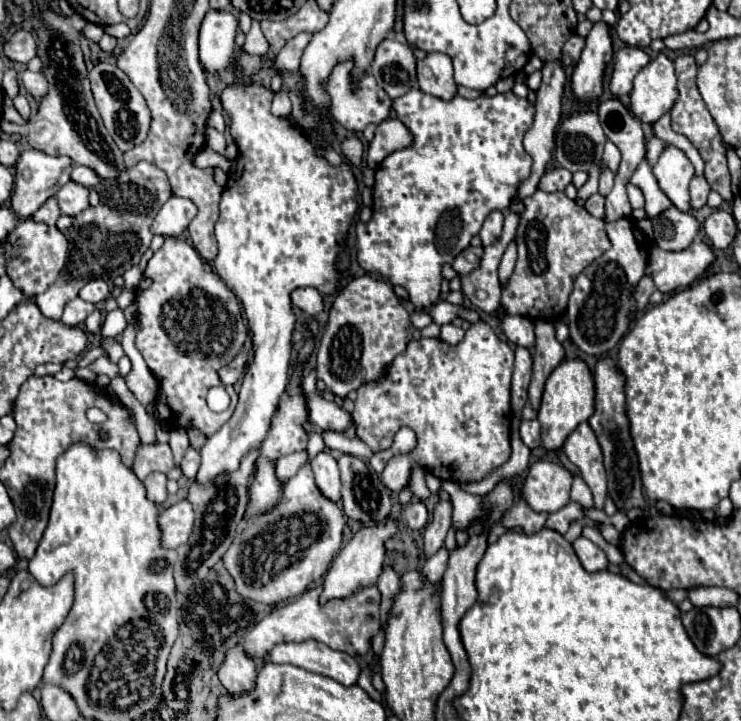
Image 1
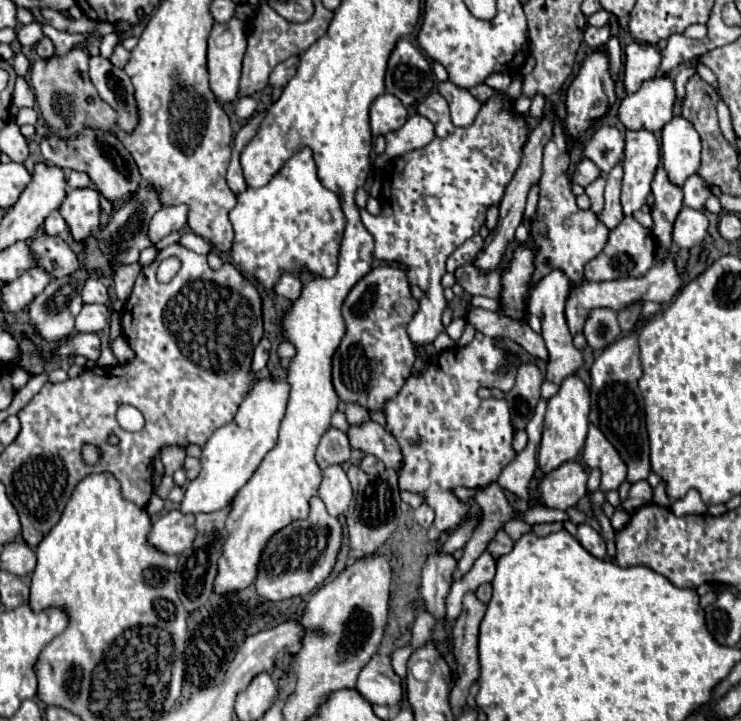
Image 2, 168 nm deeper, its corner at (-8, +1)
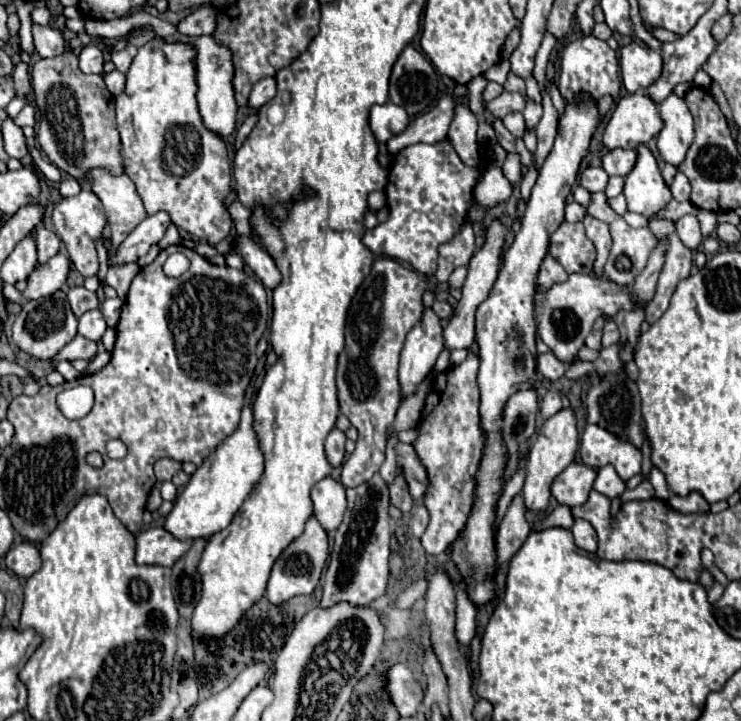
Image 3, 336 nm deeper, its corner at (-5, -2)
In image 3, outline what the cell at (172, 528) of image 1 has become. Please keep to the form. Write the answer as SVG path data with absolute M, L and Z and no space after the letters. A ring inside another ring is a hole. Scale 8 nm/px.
M149 527L137 533L135 561L141 565L165 565L171 567L191 547L191 539L177 539L165 531L165 527Z

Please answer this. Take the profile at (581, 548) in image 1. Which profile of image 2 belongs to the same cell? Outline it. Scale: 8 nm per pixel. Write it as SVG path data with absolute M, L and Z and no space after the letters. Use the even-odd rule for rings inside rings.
M578 524L578 542L596 558L606 558L606 544L590 524Z

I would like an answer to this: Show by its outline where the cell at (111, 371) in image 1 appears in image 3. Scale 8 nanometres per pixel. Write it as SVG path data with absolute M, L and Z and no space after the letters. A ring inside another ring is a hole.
M77 335L75 339L71 339L55 357L53 357L53 363L59 363L59 361L75 361L75 359L85 359L85 361L91 361L97 353L97 343Z

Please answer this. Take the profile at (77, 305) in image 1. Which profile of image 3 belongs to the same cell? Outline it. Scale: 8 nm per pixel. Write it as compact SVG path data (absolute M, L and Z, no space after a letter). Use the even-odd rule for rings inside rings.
M93 309L93 311L87 311L85 315L79 317L79 333L91 341L99 341L105 333L107 325L105 325L105 319L103 319L103 313L99 309Z

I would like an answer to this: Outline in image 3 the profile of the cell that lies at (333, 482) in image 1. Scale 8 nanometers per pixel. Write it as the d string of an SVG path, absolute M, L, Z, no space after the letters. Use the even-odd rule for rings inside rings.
M325 477L313 485L311 499L315 505L313 515L319 519L321 527L325 531L337 529L341 525L345 509L347 509L345 487L339 481L335 481L333 477Z

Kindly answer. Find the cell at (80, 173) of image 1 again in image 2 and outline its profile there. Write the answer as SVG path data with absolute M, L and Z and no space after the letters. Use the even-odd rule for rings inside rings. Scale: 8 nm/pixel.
M70 172L68 174L68 186L70 188L86 188L90 184L90 178L84 172Z

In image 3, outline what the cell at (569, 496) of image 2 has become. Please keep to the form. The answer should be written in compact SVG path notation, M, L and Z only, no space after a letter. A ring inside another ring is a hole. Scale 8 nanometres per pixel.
M571 463L551 485L551 495L557 499L559 505L575 507L587 501L587 495L593 487L597 471L583 463Z

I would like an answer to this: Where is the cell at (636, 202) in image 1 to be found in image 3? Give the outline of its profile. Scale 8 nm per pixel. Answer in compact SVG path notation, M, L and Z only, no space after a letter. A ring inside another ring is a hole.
M671 199L667 205L665 205L665 211L661 211L661 215L659 215L659 219L669 219L669 221L677 221L683 217L683 215L687 215L687 213L691 213L691 215L695 215L698 213L699 209L693 205L691 201L679 202L675 201L675 199Z

